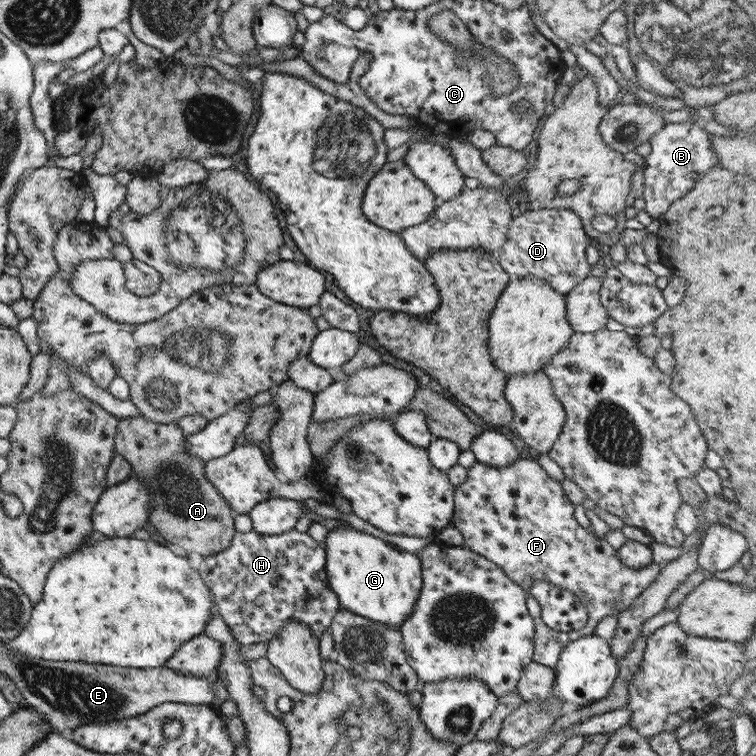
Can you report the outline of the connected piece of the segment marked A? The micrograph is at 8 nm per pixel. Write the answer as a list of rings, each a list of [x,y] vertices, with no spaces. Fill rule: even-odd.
[[[135,414],[117,419],[114,455],[119,455],[131,466],[130,474],[137,476],[149,494],[150,512],[146,521],[159,536],[181,546],[187,553],[197,552],[202,557],[221,552],[233,538],[233,512],[217,489],[207,481],[204,463],[183,449],[185,434],[173,423],[147,420]]]

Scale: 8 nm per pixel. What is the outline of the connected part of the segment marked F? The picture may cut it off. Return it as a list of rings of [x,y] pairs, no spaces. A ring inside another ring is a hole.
[[[518,455],[513,464],[503,469],[487,466],[483,462],[475,462],[466,469],[465,482],[454,487],[453,502],[451,525],[461,533],[463,546],[501,567],[505,575],[521,589],[527,591],[535,580],[545,580],[553,586],[571,592],[585,607],[588,616],[586,623],[579,630],[561,632],[551,630],[541,622],[538,602],[531,595],[527,596],[526,609],[535,629],[532,660],[537,664],[553,667],[561,649],[569,641],[585,635],[593,635],[595,625],[601,621],[601,618],[607,615],[617,616],[625,610],[625,607],[635,600],[659,574],[661,566],[653,561],[637,570],[623,566],[619,562],[616,550],[611,548],[604,538],[597,537],[591,527],[584,529],[579,526],[573,517],[574,505],[565,497],[561,483],[547,476],[547,472],[539,466],[535,458],[526,459]]]

